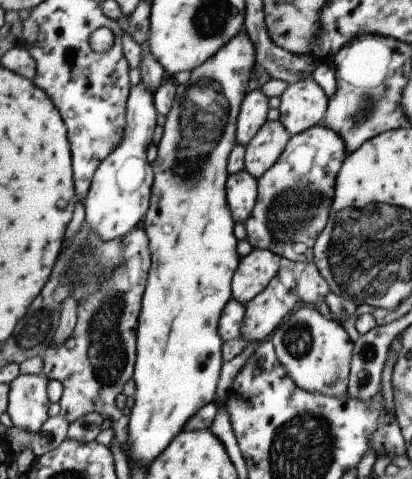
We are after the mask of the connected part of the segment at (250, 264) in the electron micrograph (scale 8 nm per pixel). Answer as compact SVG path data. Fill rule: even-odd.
M252 249L240 259L231 280L233 298L243 305L250 302L270 284L282 265L283 258L279 254L266 249Z

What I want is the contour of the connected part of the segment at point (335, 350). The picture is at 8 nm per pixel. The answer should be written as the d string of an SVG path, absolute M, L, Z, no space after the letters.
M300 308L297 312L294 311L286 316L283 322L273 330L268 340L274 345L276 356L286 369L288 376L301 389L339 399L344 399L347 396L353 342L338 321L325 318L316 308Z

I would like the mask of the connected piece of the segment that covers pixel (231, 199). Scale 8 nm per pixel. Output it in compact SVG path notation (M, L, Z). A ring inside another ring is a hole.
M245 168L229 174L226 181L226 196L235 222L245 223L257 199L257 178Z

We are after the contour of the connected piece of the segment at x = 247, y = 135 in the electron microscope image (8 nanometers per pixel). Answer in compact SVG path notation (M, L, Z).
M261 89L247 92L237 116L237 143L246 146L256 136L260 127L268 120L268 97Z

